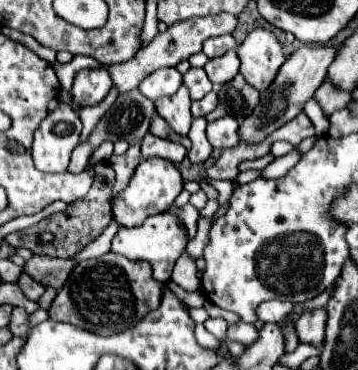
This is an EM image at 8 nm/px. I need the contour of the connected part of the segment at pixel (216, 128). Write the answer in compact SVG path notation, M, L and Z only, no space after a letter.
M224 115L212 123L208 123L208 139L212 143L212 147L216 151L222 151L222 149L228 149L228 147L236 147L236 143L240 141L238 139L238 121L230 115Z

